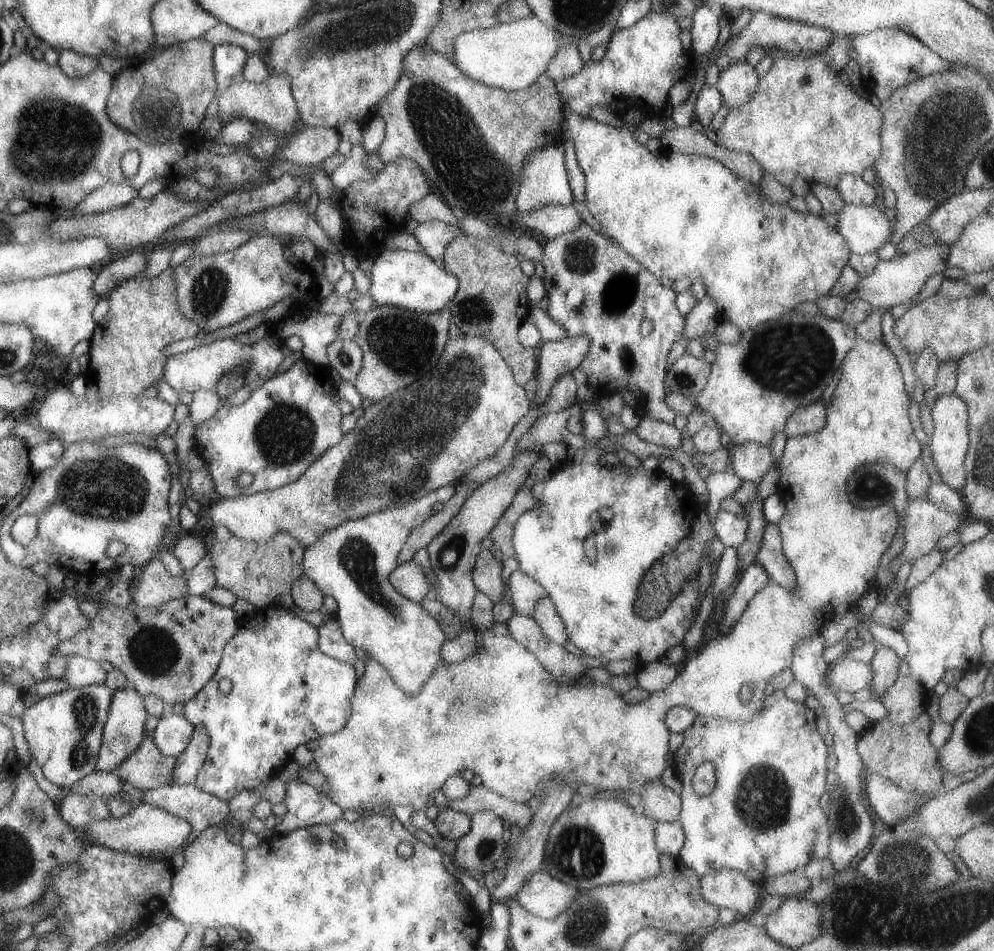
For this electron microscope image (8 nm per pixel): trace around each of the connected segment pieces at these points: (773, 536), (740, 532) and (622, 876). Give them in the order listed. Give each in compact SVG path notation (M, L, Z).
M767 523L758 552L751 561L758 563L768 573L770 581L777 582L787 589L793 589L794 571L784 556L781 532L777 524Z
M719 509L713 522L718 540L727 548L738 548L748 536L749 520L746 509L744 513L732 514Z
M594 795L575 799L566 807L551 826L543 862L548 864L548 873L560 882L582 890L595 889L618 883L637 883L655 877L661 869L661 852L655 845L655 828L658 821L636 812L620 797Z

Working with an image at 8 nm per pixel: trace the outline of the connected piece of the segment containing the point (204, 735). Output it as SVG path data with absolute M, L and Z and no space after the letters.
M196 727L192 736L187 749L177 756L178 762L170 782L173 785L193 783L206 760L209 745L208 733L202 727Z

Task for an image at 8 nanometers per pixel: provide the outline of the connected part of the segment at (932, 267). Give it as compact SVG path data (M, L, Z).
M942 243L931 247L922 247L915 251L894 256L891 260L879 259L870 272L860 275L858 281L858 299L869 302L873 307L888 310L891 306L908 302L920 294L926 281L933 274L943 274L947 267L947 248Z

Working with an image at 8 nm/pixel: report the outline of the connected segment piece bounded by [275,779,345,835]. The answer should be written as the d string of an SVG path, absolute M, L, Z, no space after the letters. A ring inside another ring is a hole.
M298 779L287 783L283 803L287 812L275 830L280 835L320 823L333 823L342 819L345 812L327 794Z

